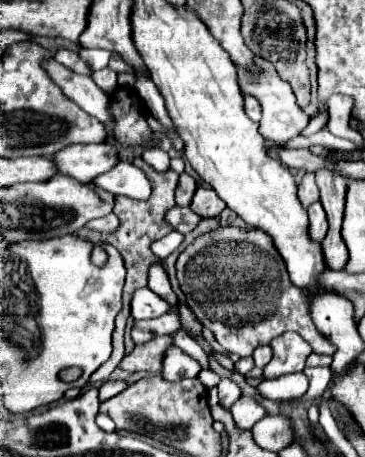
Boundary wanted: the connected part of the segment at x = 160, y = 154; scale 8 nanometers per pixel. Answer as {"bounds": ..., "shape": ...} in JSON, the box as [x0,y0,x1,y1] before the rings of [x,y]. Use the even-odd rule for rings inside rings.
{"bounds":[142,149,170,171],"shape":[[[144,149],[142,159],[154,167],[154,171],[168,171],[170,157],[162,149]]]}

